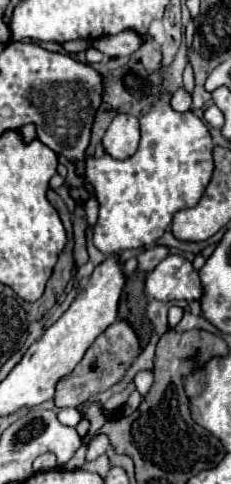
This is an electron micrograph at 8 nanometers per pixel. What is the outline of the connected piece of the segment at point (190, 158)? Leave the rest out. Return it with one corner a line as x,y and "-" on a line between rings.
164,97
154,109
150,109
140,117
140,125
142,125
142,139
138,151
132,157
118,161
112,159
110,155
104,155
86,161
86,179
94,185
100,203
100,217
98,223
94,225
94,245
106,257
124,249
138,249
160,239
168,229
176,211
198,205
214,171
214,159
212,159
214,145
210,133
194,113
172,111
170,99

